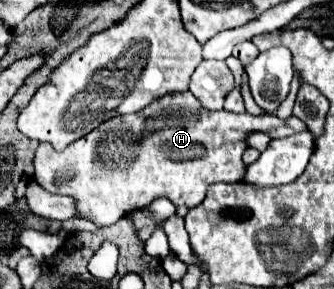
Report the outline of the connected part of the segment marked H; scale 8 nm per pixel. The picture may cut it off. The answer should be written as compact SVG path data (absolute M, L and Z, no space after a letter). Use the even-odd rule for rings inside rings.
M191 91L171 93L171 95L157 99L157 131L155 131L155 119L153 119L153 133L147 131L147 135L143 135L143 139L139 143L135 143L137 157L133 161L129 161L121 167L109 159L109 165L105 165L101 155L97 155L99 129L95 129L89 135L71 143L61 153L53 151L53 147L49 147L49 143L41 143L35 153L35 181L49 193L61 193L61 195L75 197L77 207L85 219L89 219L91 223L95 223L99 227L107 227L107 225L117 223L131 209L133 211L143 209L159 197L169 199L175 207L181 207L181 205L195 207L197 203L201 203L205 199L209 185L219 183L219 181L223 181L223 183L241 181L245 175L245 169L247 169L241 155L249 147L247 137L257 131L267 133L269 137L289 137L289 135L305 131L305 123L301 123L297 117L289 117L287 121L283 121L277 115L255 117L249 113L241 113L241 115L229 113L225 109L209 111L201 105L201 101Z

